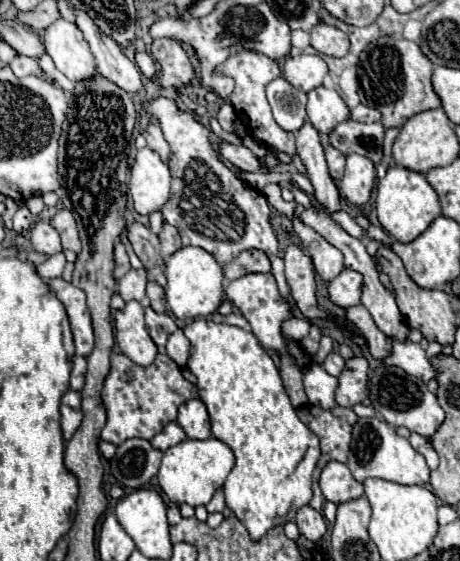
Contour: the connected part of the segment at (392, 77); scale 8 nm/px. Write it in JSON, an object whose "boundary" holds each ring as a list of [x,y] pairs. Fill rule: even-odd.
{"boundary":[[[394,35],[380,37],[380,39],[372,41],[360,55],[360,79],[362,79],[360,87],[362,87],[364,95],[366,95],[368,105],[382,113],[382,125],[384,127],[402,127],[412,115],[440,107],[440,97],[436,95],[436,91],[432,87],[432,81],[430,81],[432,71],[434,71],[434,65],[422,53],[418,43],[408,41],[404,37],[394,37]]]}

